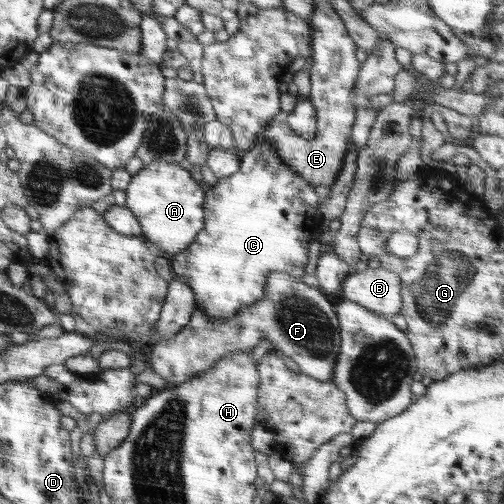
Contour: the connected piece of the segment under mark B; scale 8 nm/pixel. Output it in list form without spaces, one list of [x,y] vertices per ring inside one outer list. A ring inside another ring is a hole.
[[[368,267],[362,271],[354,271],[344,279],[340,299],[351,300],[371,312],[393,318],[399,313],[403,304],[402,285],[396,271],[385,267]]]

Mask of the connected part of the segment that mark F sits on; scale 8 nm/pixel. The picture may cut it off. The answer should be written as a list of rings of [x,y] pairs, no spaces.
[[[272,272],[266,278],[264,286],[264,298],[262,301],[252,304],[250,307],[242,308],[235,316],[228,320],[209,318],[204,310],[196,310],[190,321],[182,329],[168,335],[166,339],[160,339],[152,343],[150,364],[156,374],[160,374],[168,383],[180,385],[185,383],[196,373],[202,373],[212,367],[214,363],[226,357],[228,353],[236,353],[240,350],[253,351],[254,347],[265,339],[270,339],[273,350],[282,351],[296,362],[300,373],[307,374],[322,382],[334,383],[334,366],[340,350],[340,325],[335,314],[336,301],[319,289],[304,284],[303,278],[296,278],[286,272]]]

